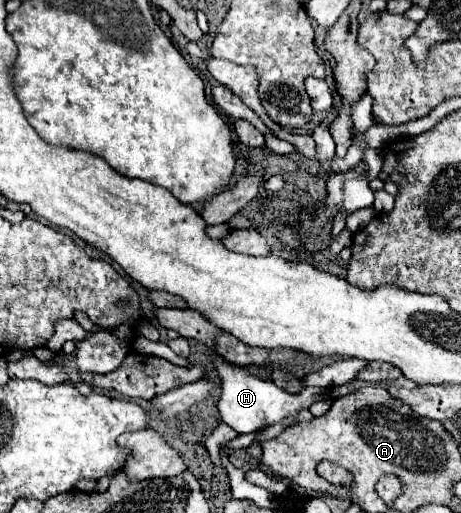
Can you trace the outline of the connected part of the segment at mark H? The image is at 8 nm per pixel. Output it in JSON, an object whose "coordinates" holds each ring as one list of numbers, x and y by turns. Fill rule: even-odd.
{"coordinates":[[211,357,211,363,221,379,221,397,217,401,221,419,233,427,237,433,253,433,265,425,273,425,279,423,281,419,285,419,291,413,297,413,301,409,307,409,311,403,321,401,321,399,334,399,335,395,332,389,319,387,307,387,303,389,299,395,289,395,285,393,281,387,277,387,273,381,269,379,261,379,257,375,253,375,249,369,245,367,237,367,233,363,227,363,223,357]]}

